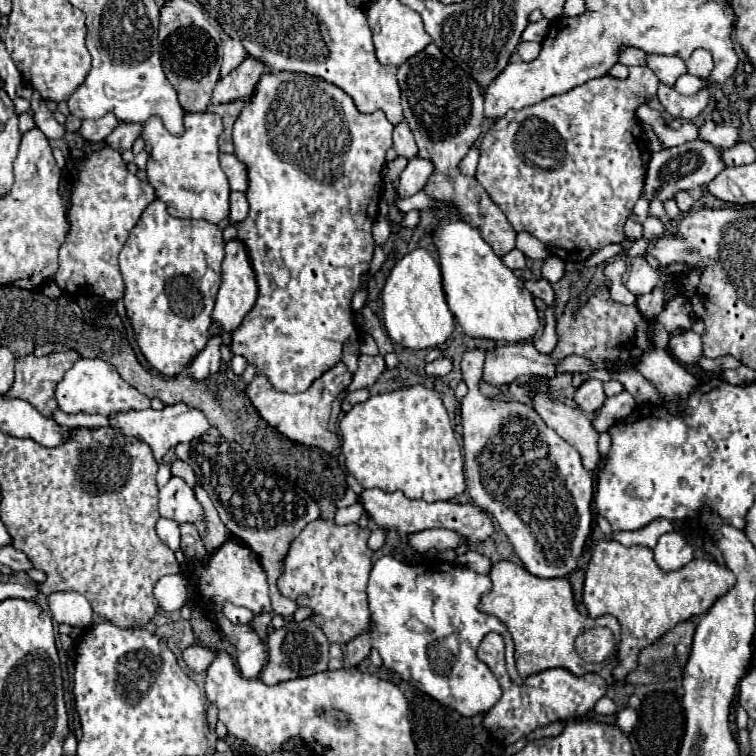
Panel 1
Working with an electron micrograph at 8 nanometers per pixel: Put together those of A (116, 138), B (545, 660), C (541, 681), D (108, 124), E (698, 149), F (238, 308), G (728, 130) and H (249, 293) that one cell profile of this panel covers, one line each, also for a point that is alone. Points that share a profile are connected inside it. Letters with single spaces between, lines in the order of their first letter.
A
B
C
D
E
F H
G

